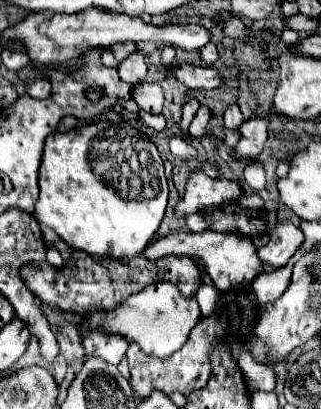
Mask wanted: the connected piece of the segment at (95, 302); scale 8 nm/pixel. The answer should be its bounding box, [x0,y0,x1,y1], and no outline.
[20,253,200,313]

